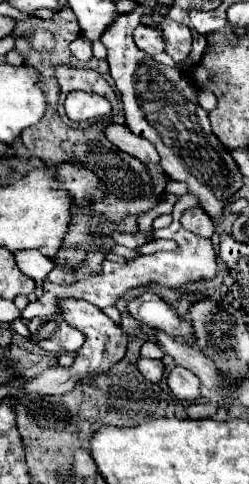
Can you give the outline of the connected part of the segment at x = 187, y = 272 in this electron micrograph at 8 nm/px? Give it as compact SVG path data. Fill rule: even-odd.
M193 194L181 196L179 202L175 204L173 212L171 212L173 222L167 228L155 232L155 238L171 238L171 240L177 242L177 248L173 252L157 252L157 254L151 254L151 256L141 256L141 258L131 260L131 262L127 262L123 266L105 260L101 276L89 276L89 278L83 278L83 280L79 280L75 284L69 284L69 286L59 286L59 284L45 282L43 284L43 296L37 298L35 302L27 304L27 308L23 310L23 318L31 320L33 316L43 316L43 318L55 316L59 312L59 300L65 300L65 298L87 300L87 302L91 302L91 304L95 304L97 308L103 310L107 306L115 306L117 300L123 298L125 292L131 290L131 288L157 284L161 288L181 290L189 282L213 280L217 276L217 254L213 250L213 242L209 238L201 238L201 236L195 236L195 234L187 232L179 222L185 210L197 206L199 206L199 200Z

